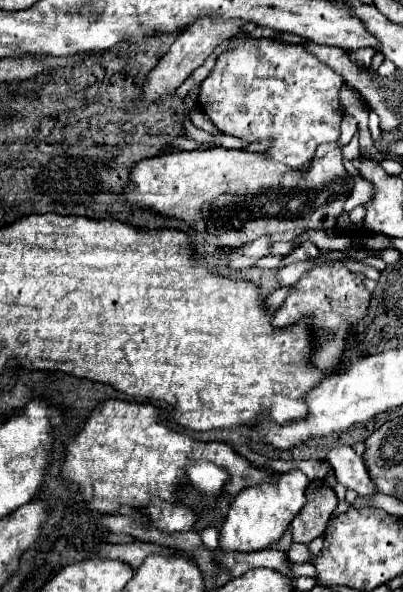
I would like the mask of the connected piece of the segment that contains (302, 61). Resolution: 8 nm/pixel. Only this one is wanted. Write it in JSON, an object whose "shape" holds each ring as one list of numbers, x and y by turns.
{"shape":[[234,38,228,50,218,58,210,76,200,84,198,102,222,134,236,136,244,142,270,142,264,152,268,158,292,168,306,168,320,144,336,142,340,138,342,108,338,92,342,84,342,76,334,74,334,70,318,62,318,58,314,58,308,50,302,50,298,44,284,44,268,38]]}

